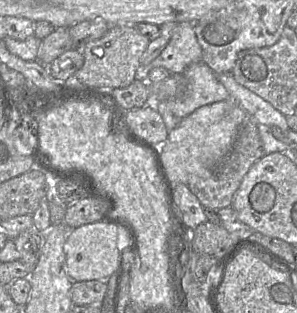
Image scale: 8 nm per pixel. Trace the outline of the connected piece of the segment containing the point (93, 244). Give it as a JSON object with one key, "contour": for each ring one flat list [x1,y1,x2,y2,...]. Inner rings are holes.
{"contour":[[101,220,73,228,69,230,64,243,66,272,73,283,90,280,103,280,107,281,108,284,108,279,113,274,115,274,116,277,119,268,122,267,122,253,126,249,129,249,130,257,132,253,136,253,136,247,137,245,134,237,122,226,111,223,109,220]]}

